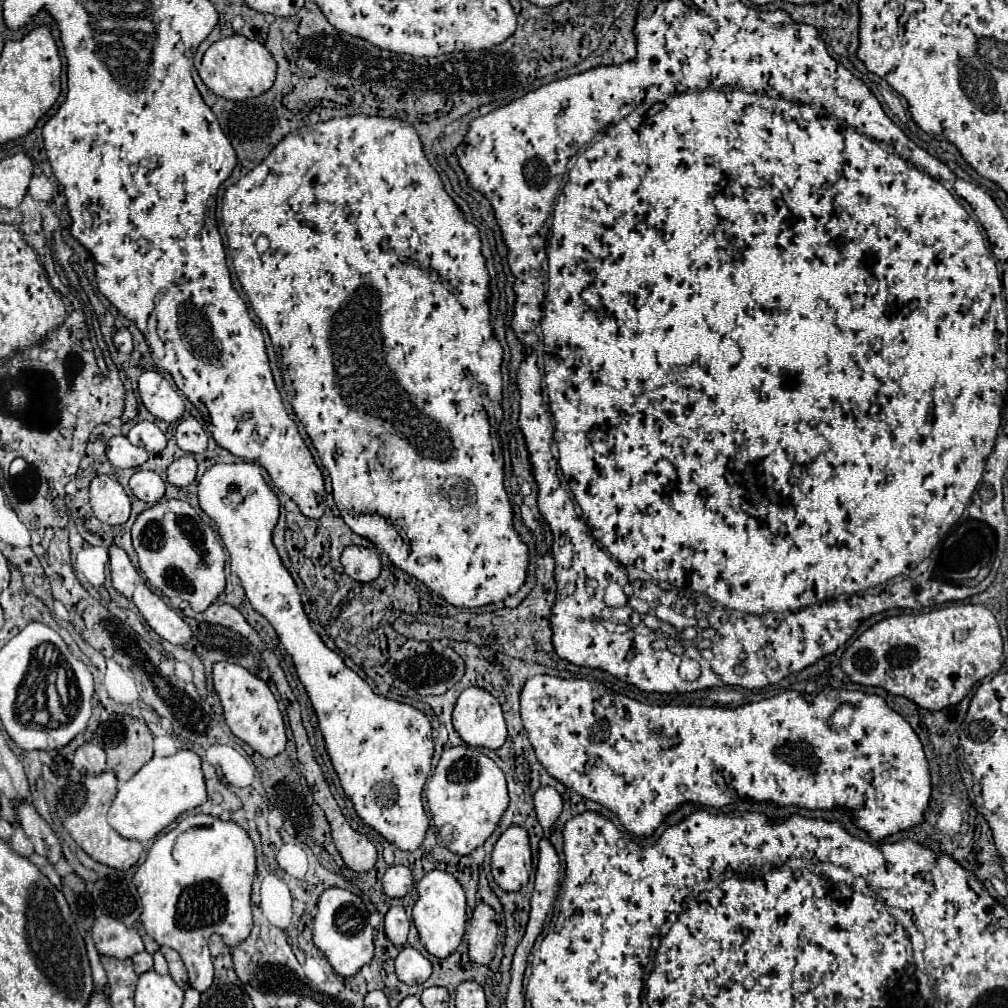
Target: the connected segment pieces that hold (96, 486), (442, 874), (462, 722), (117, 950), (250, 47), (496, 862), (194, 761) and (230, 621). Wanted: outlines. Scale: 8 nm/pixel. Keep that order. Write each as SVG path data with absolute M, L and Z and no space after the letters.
M99 475L91 481L93 515L107 525L123 525L131 513L131 501L115 479Z
M429 871L419 883L417 883L417 893L419 899L413 907L413 923L419 931L421 937L421 945L435 957L447 957L451 955L463 935L465 935L465 925L467 925L467 913L465 913L465 891L461 887L461 883L449 875L447 871Z
M469 687L459 695L453 709L453 727L471 747L499 749L507 739L501 705L481 687Z
M99 917L91 929L95 947L101 955L111 955L117 959L129 959L143 951L143 939L135 927L127 927L113 917Z
M231 35L219 39L205 51L203 63L199 67L199 77L217 97L229 101L243 101L249 97L259 97L273 87L277 77L277 63L267 47L259 41L251 41L243 35Z
M511 825L493 847L491 873L503 891L519 891L531 875L529 833L521 825Z
M181 749L171 757L153 757L119 787L119 793L109 809L109 825L125 839L151 841L181 813L195 809L205 801L207 791L201 757L195 751Z
M183 601L179 605L179 609L187 615L187 617L193 617L197 621L205 621L205 623L213 623L213 625L223 625L223 627L229 627L233 631L237 631L237 621L245 621L245 617L231 605L221 605L221 603L213 603L209 605L203 613L195 613L191 609L191 605L187 601Z

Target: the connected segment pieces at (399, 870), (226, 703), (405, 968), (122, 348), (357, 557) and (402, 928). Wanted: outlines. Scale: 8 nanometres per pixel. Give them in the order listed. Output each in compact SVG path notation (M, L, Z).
M393 865L383 875L383 891L387 897L405 897L413 889L413 875L403 865Z
M215 663L213 665L213 685L223 705L225 723L235 737L245 741L249 747L253 747L263 757L275 757L279 755L279 751L285 749L287 735L285 735L283 715L279 711L275 695L271 693L269 685L263 679L251 675L241 665Z
M403 947L395 959L395 973L399 981L415 985L415 983L425 983L431 977L433 967L431 961L425 955L421 955L417 949Z
M121 327L121 329L115 333L113 343L115 343L115 347L117 347L119 353L129 355L129 353L133 351L133 339L131 339L131 333L129 333L125 327Z
M351 545L343 551L341 565L343 565L345 573L359 583L375 581L379 577L379 571L381 571L379 555L371 549L357 547L357 545Z
M391 907L389 913L385 915L385 933L387 937L399 947L405 943L407 935L409 935L409 919L405 915L403 907Z

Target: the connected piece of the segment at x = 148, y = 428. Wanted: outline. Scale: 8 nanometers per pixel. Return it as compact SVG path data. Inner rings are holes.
M139 421L127 435L127 439L137 445L147 449L149 453L159 453L167 447L167 437L165 433L153 423L153 421Z

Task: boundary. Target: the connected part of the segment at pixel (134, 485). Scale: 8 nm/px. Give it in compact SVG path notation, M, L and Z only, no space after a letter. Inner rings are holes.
M137 471L131 477L129 487L137 499L151 505L155 505L165 495L165 483L155 471Z

